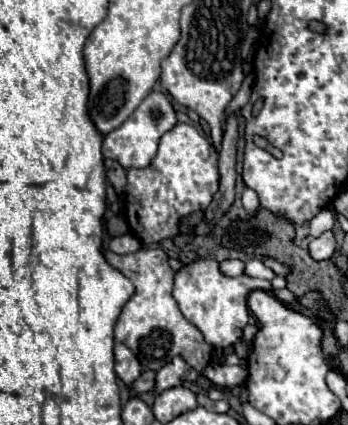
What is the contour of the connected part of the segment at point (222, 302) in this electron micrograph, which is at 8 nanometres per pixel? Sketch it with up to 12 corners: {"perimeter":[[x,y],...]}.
{"perimeter":[[203,258],[175,272],[173,298],[207,344],[227,348],[253,290],[285,278],[231,278]]}

